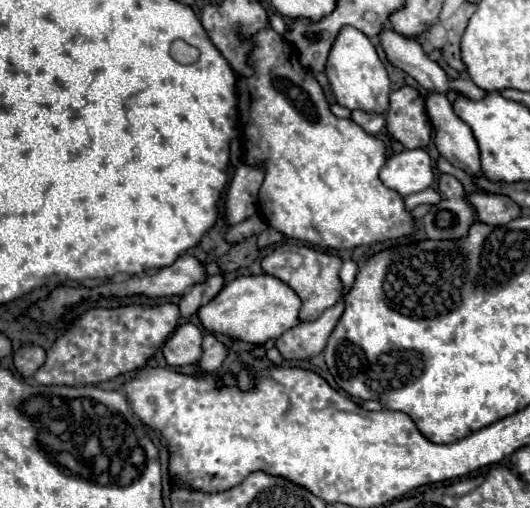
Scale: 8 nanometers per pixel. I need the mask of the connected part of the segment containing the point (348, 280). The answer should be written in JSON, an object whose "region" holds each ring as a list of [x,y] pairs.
{"region":[[[346,260],[346,262],[344,262],[344,266],[342,266],[342,270],[340,270],[340,278],[342,278],[342,282],[344,282],[344,292],[350,290],[352,282],[354,282],[354,276],[356,276],[356,270],[358,270],[358,266],[356,266],[354,260]]]}

